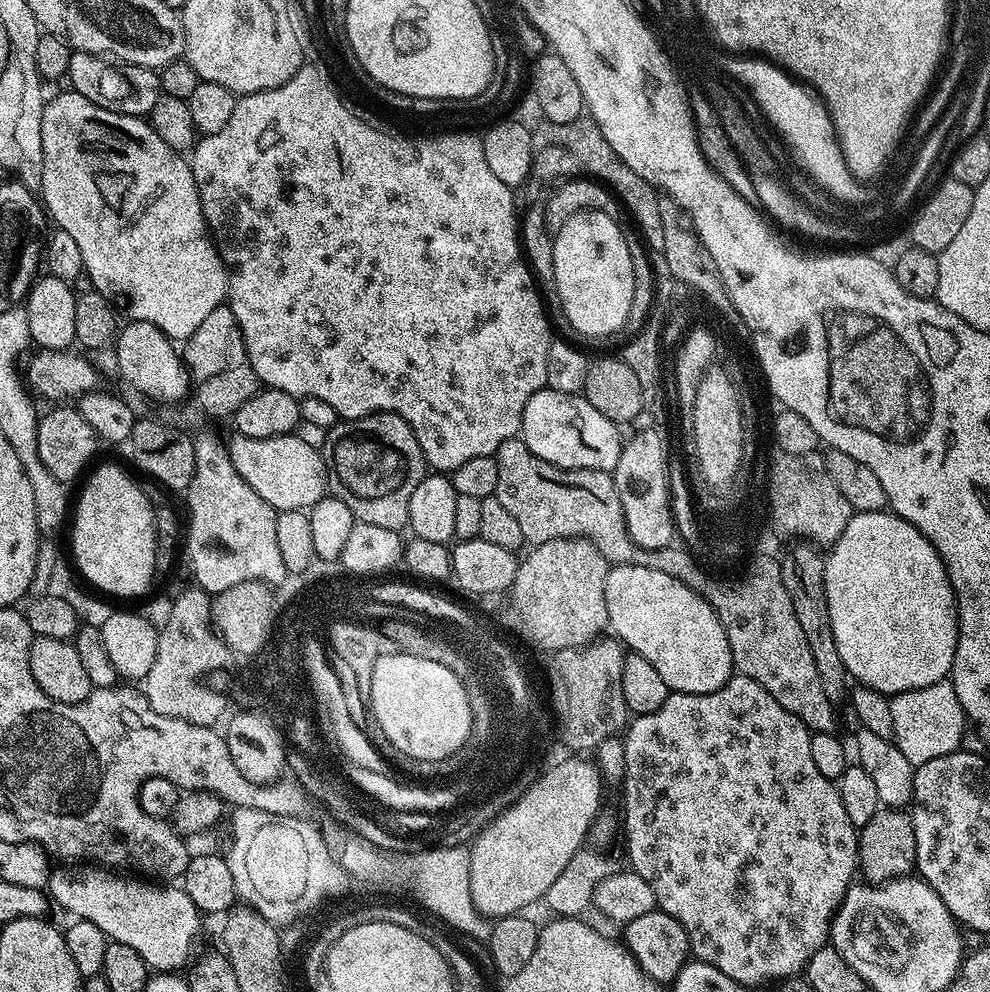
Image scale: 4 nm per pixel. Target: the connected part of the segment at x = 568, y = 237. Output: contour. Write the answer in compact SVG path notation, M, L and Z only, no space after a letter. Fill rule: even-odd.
M583 211L573 214L554 232L550 280L556 283L569 326L584 336L612 336L628 323L637 261L618 224L600 211Z

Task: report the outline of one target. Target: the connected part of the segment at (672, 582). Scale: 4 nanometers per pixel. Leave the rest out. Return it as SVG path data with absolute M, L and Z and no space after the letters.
M641 564L609 567L606 578L608 622L615 639L646 658L673 692L713 692L734 675L730 642L716 609L700 593L662 570Z

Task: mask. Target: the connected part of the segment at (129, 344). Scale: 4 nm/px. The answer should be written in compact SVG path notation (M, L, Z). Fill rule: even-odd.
M127 321L119 329L114 341L115 369L136 391L156 400L178 402L192 390L192 379L183 364L179 351L164 332L153 323Z

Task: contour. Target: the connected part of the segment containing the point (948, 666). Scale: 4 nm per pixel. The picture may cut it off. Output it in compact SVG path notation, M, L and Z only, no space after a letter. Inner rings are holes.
M891 510L856 512L846 526L846 530L842 530L842 534L835 544L831 545L830 551L827 553L824 561L824 581L826 582L826 598L830 610L830 626L834 630L834 642L838 642L838 654L842 654L842 662L846 666L848 675L857 685L870 687L891 698L900 692L933 686L951 673L958 634L960 633L960 626L956 619L956 591L952 588L948 571L938 550L913 524L906 522Z

